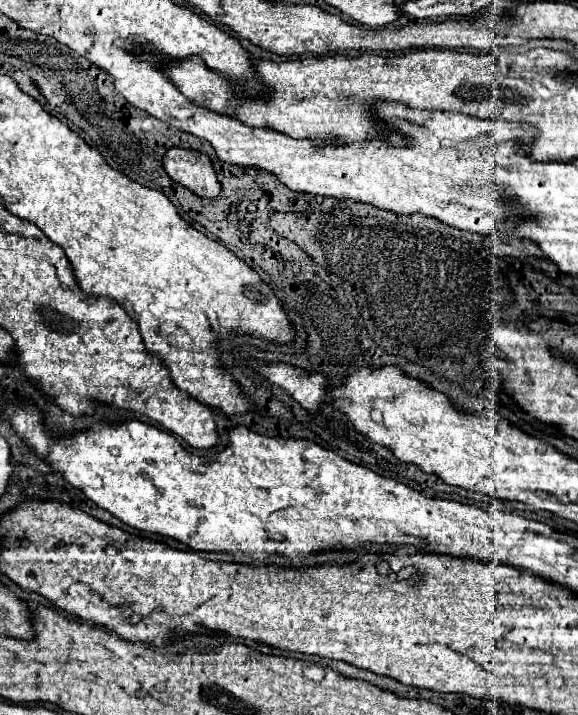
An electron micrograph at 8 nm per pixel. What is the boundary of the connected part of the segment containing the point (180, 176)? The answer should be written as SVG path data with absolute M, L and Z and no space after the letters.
M172 147L164 155L164 169L176 183L188 187L198 197L216 197L220 193L212 159L200 151Z

